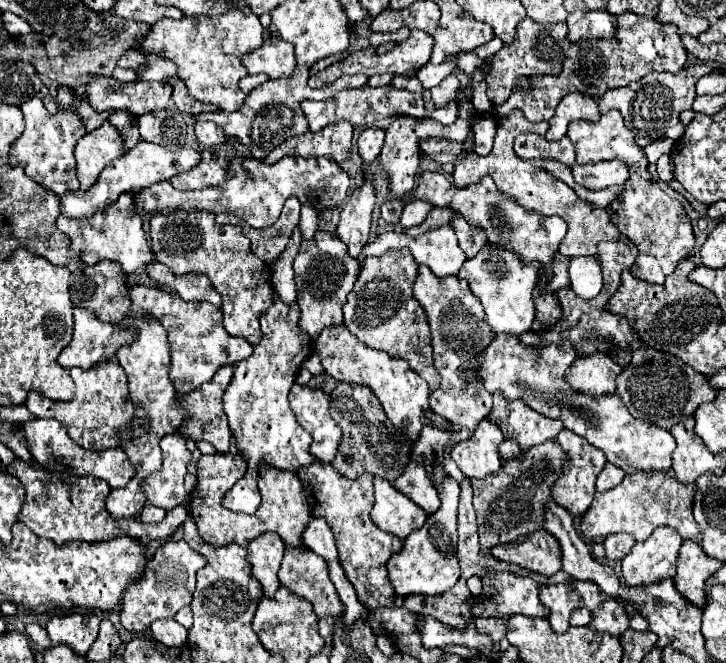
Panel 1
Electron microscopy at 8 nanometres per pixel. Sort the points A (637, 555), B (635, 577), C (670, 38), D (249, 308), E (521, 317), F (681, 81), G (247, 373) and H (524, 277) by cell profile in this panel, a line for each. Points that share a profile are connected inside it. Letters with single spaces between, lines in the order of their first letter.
A B
C
D
E H
F
G

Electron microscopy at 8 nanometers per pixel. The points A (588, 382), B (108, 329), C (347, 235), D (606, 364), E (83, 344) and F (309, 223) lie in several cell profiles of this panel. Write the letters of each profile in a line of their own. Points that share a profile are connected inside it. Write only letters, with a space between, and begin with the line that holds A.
A D
B E
C
F

